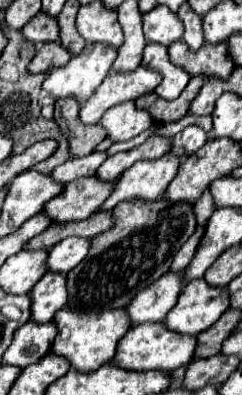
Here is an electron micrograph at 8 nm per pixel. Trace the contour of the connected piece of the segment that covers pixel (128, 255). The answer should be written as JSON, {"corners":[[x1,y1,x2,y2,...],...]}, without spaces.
{"corners":[[130,198,120,202,112,210,116,224,102,232,100,236,92,238,92,248,76,268,68,272,68,308,74,310,86,310,86,312,100,312,100,310,112,310,112,308,126,308,132,298,148,288,152,282,156,282,162,274,170,270,170,264,174,260,174,254,180,250,180,246,194,234,196,230,196,214,194,204,190,202,170,202,166,198,156,200,140,200]]}

